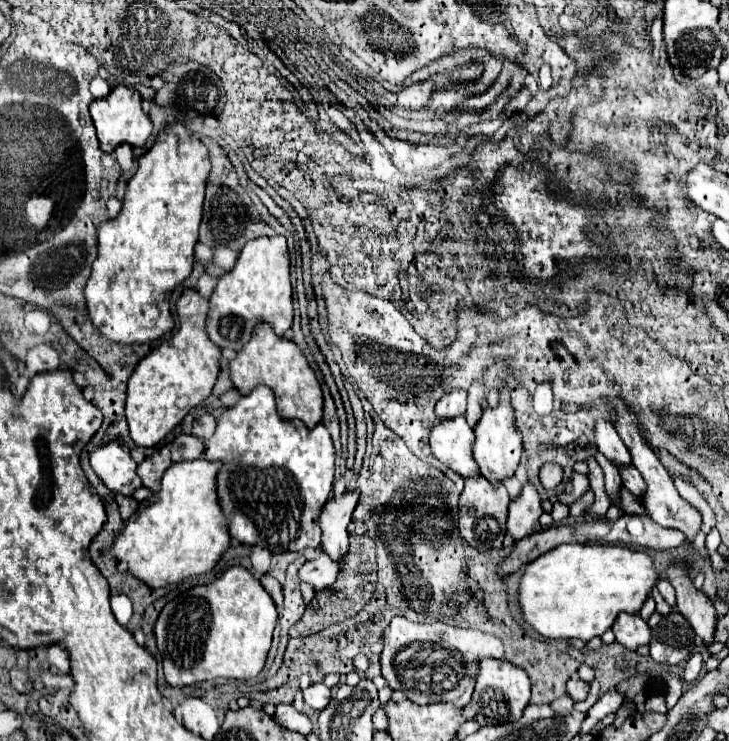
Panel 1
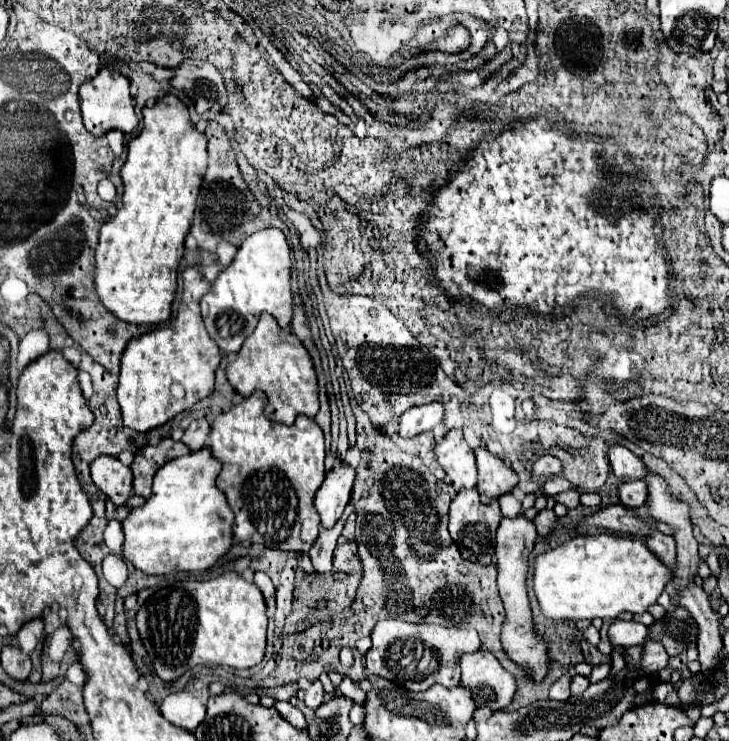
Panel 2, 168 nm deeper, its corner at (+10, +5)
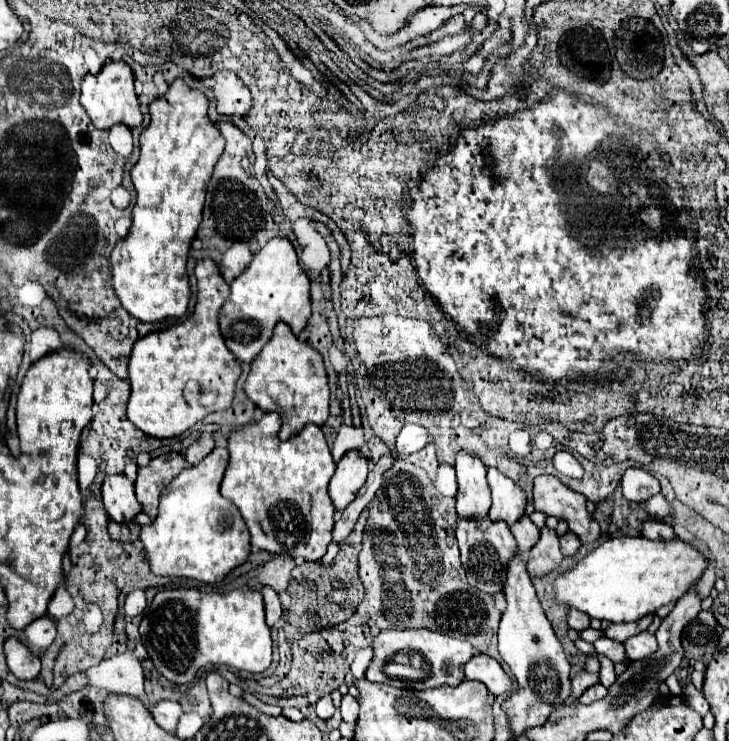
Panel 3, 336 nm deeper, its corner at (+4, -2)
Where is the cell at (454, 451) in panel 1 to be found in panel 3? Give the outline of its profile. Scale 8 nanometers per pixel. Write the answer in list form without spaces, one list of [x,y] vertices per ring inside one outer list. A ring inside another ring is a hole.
[[[466,450],[456,458],[456,512],[460,518],[484,518],[490,510],[490,488],[486,482],[486,466],[482,460]]]

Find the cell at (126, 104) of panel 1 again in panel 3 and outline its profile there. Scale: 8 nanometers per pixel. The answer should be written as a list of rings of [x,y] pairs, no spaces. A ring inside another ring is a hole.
[[[108,62],[102,66],[98,76],[86,76],[82,82],[80,102],[88,112],[92,124],[100,130],[110,130],[116,124],[124,124],[128,128],[138,128],[142,124],[142,112],[134,92],[134,76],[126,62]]]

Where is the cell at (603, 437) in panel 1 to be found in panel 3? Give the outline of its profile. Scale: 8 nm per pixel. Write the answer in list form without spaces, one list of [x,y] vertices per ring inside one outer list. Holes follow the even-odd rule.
[[[628,468],[622,476],[622,492],[626,500],[644,502],[648,496],[660,492],[660,484],[650,472],[642,468]]]

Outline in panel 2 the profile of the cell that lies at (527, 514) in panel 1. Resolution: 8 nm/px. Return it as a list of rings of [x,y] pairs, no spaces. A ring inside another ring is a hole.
[[[524,515],[516,519],[502,519],[498,533],[496,533],[496,559],[498,559],[498,591],[504,603],[504,623],[502,623],[502,647],[510,661],[520,665],[534,683],[540,683],[550,669],[550,655],[548,655],[548,641],[536,633],[528,591],[526,591],[526,575],[528,575],[528,557],[536,545],[536,527]]]

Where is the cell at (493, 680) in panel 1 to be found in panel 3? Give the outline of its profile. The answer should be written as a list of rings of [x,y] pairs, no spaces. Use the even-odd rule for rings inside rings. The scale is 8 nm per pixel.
[[[476,654],[466,664],[466,678],[474,678],[474,680],[484,682],[492,696],[500,696],[500,694],[510,694],[512,692],[510,676],[502,670],[502,666],[494,658],[490,658],[486,654]]]

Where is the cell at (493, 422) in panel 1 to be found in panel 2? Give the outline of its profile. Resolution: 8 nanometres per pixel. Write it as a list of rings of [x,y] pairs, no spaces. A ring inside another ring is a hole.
[[[484,447],[476,449],[476,461],[478,461],[478,493],[486,505],[488,501],[502,497],[516,487],[518,475],[514,473],[514,469],[506,467],[504,461],[492,455],[488,449]]]

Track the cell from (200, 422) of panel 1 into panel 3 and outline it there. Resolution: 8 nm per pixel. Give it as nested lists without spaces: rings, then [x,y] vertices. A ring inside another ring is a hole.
[[[202,432],[202,436],[186,450],[186,460],[188,464],[198,464],[202,458],[214,448],[214,438],[210,432]]]

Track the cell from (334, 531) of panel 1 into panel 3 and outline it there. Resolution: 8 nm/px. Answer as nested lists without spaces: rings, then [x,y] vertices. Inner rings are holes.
[[[350,450],[338,462],[338,468],[328,486],[328,494],[338,512],[342,512],[346,506],[354,502],[354,496],[366,482],[366,476],[368,476],[368,462],[360,452]]]

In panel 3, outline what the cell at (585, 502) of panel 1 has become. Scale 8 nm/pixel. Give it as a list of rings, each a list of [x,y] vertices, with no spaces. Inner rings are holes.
[[[566,532],[566,534],[562,536],[562,552],[564,552],[564,556],[572,556],[572,554],[576,554],[578,548],[580,548],[580,540],[578,540],[578,536],[576,536],[574,532]]]

